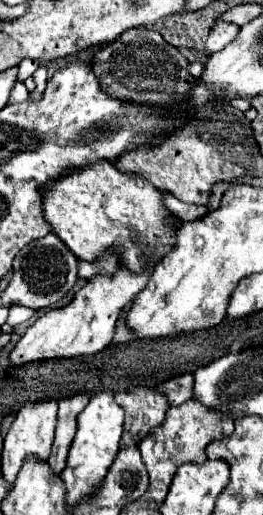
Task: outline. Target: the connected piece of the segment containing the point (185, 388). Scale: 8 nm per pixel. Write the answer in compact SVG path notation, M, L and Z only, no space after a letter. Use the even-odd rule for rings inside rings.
M182 374L182 376L170 378L158 386L158 390L168 396L170 406L180 406L182 402L186 402L192 396L192 388L194 388L192 374Z

